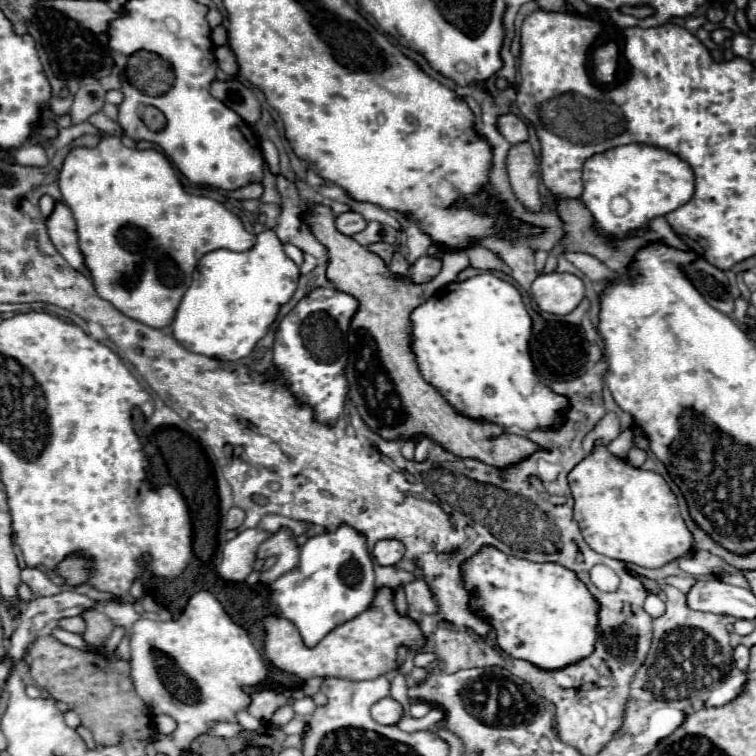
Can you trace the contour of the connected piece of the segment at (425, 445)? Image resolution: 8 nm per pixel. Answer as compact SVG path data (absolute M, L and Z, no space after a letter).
M419 439L417 447L415 447L415 461L417 461L417 463L423 463L423 461L427 459L427 455L429 455L431 447L433 447L431 439Z

